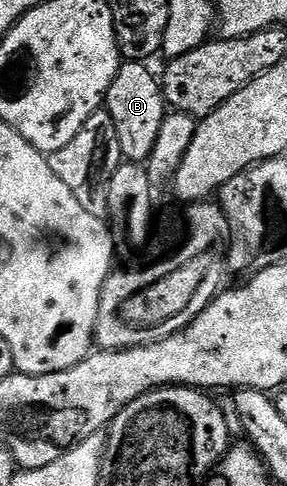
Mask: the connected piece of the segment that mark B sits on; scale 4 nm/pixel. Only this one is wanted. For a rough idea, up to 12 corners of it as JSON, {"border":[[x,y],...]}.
{"border":[[122,63],[107,89],[121,155],[149,159],[167,113],[158,77]]}

